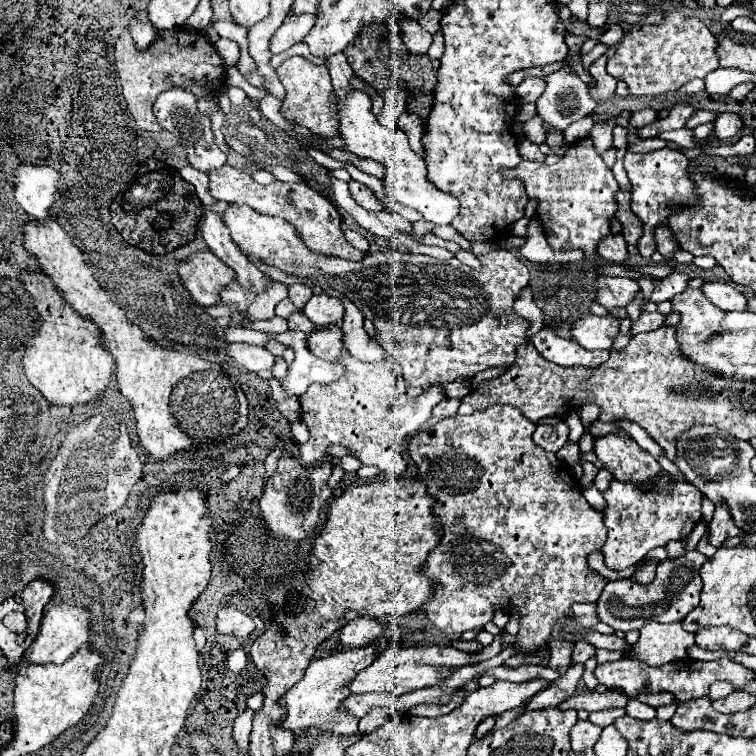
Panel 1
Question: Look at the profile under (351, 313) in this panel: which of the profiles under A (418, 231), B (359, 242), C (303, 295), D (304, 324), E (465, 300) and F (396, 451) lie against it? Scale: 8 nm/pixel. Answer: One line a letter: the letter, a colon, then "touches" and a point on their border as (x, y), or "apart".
A: apart
B: apart
C: apart
D: apart
E: touches (354, 305)
F: touches (362, 360)

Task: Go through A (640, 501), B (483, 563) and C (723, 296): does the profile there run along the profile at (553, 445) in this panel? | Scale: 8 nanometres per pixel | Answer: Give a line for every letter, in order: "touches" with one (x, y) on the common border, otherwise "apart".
A: apart
B: touches (540, 445)
C: apart

